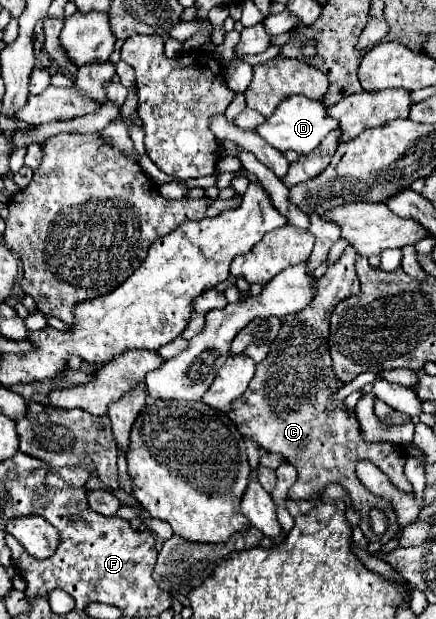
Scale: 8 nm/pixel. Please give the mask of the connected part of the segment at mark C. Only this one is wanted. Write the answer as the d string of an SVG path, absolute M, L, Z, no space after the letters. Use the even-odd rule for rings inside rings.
M348 246L342 254L342 258L328 268L328 272L314 284L314 296L312 300L306 304L304 310L296 312L296 314L290 314L286 316L286 322L282 324L276 340L272 342L270 346L270 352L268 356L256 366L256 372L254 372L254 378L250 380L250 386L248 390L244 392L244 396L240 396L236 402L234 402L234 408L232 412L228 414L230 420L236 424L238 432L246 438L250 438L252 442L256 442L258 446L262 446L266 452L274 452L274 454L280 454L284 456L292 466L296 466L298 470L298 480L294 482L294 486L288 490L288 496L294 498L294 500L304 500L306 496L314 496L316 490L322 490L326 488L328 484L336 482L340 486L344 486L348 492L350 492L350 498L352 498L352 508L356 512L362 514L362 522L360 522L360 528L364 532L364 536L368 538L368 542L380 542L380 544L386 544L396 532L398 532L398 524L396 524L396 512L392 510L392 506L388 506L388 502L384 502L382 498L378 496L372 496L364 486L362 482L356 478L356 464L360 460L370 460L374 462L390 480L392 484L402 490L402 492L412 492L412 484L406 480L404 476L404 452L400 446L392 444L392 442L366 442L362 438L362 432L360 432L360 424L356 420L356 412L344 408L342 402L332 402L332 396L344 386L336 374L334 374L334 368L332 368L332 358L330 358L330 352L328 352L328 318L330 318L330 312L334 310L334 306L344 300L346 296L352 296L354 292L358 292L358 276L354 272L354 258L356 258L356 252ZM370 510L382 510L388 518L388 530L384 534L376 534L372 532L372 524L370 524Z

